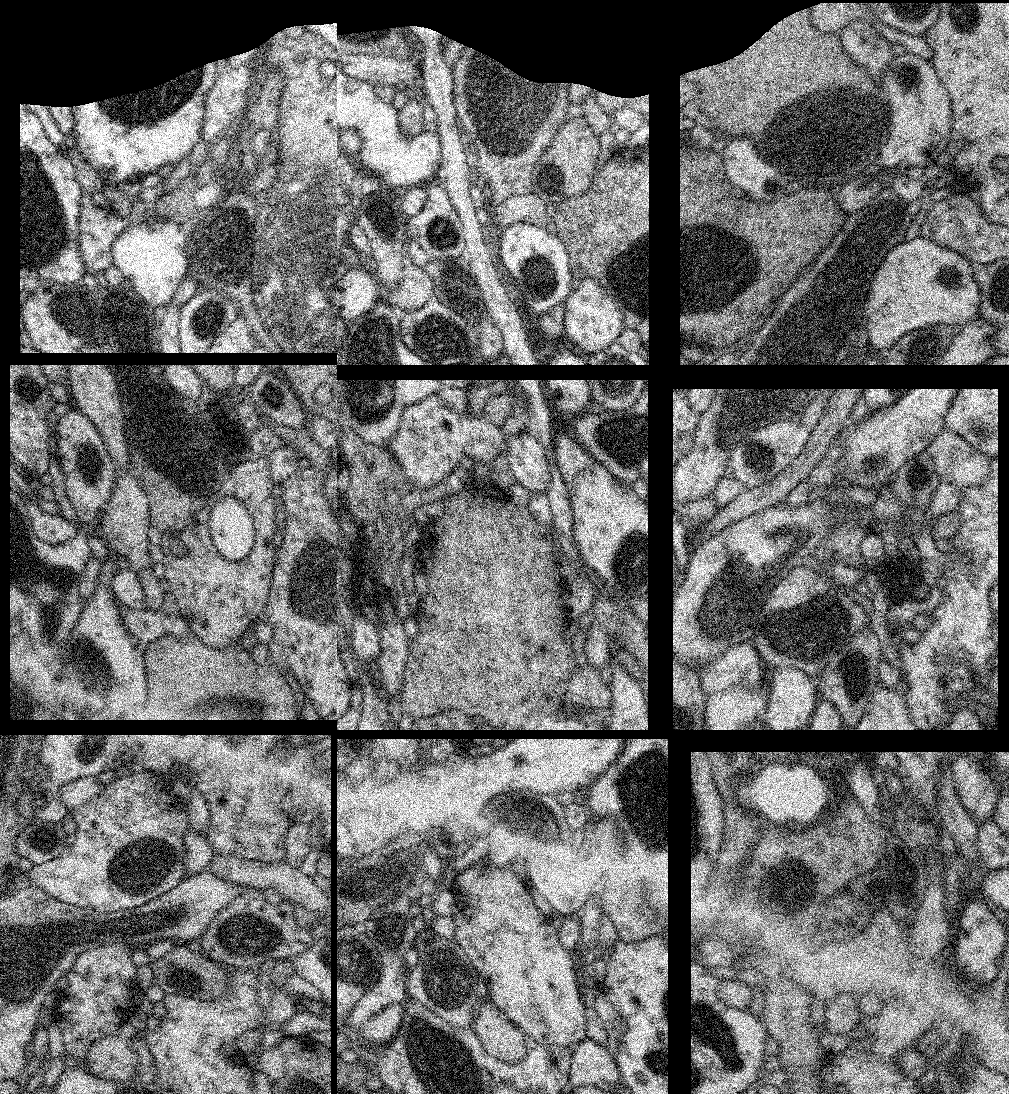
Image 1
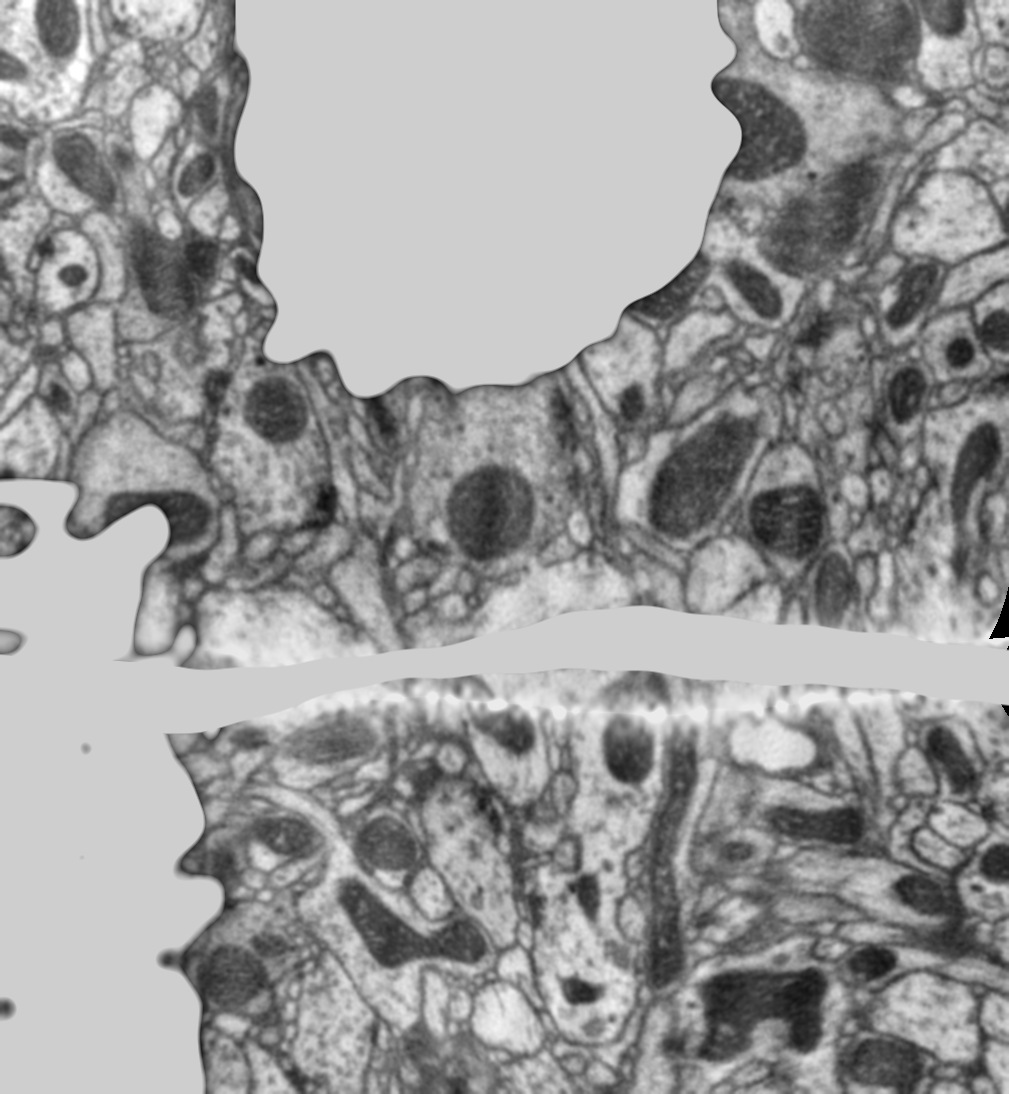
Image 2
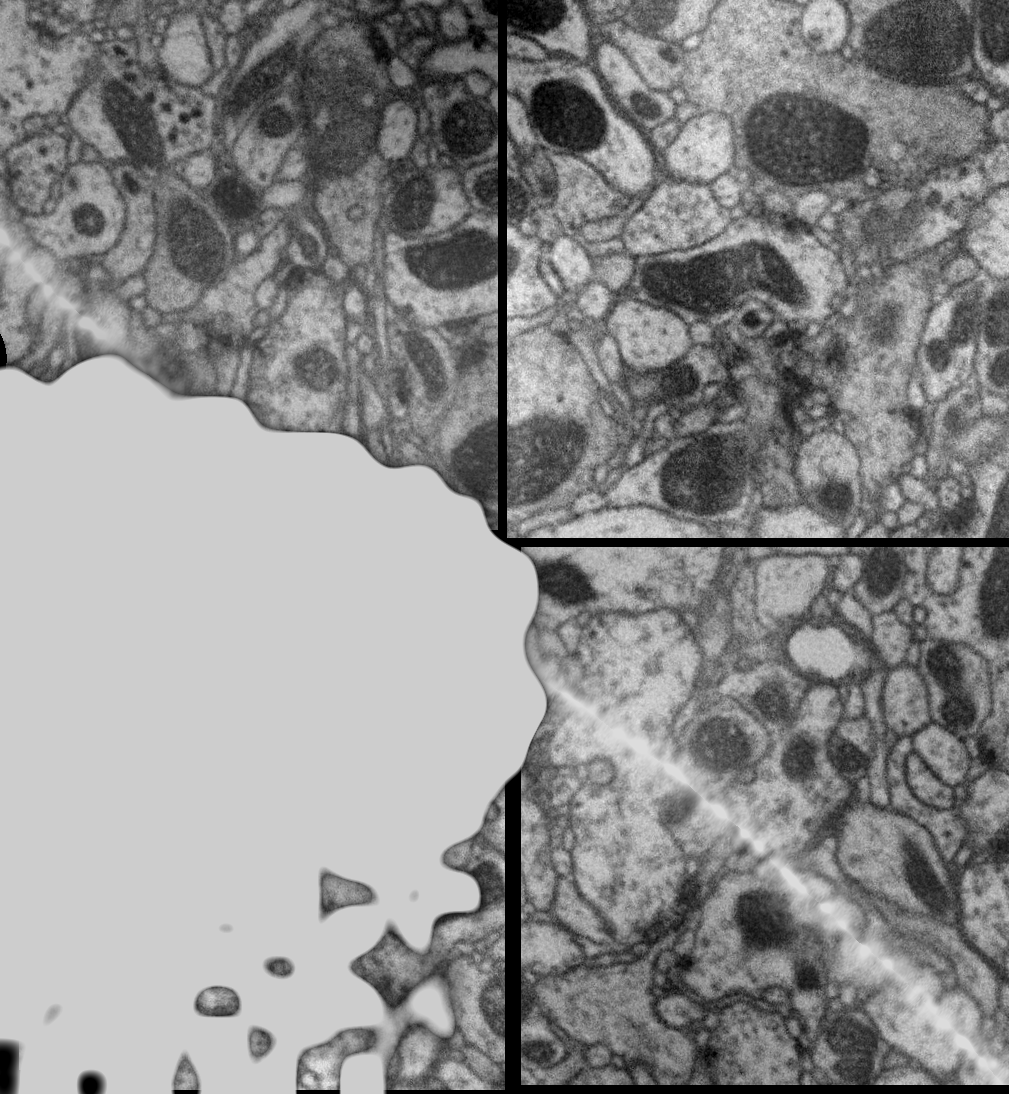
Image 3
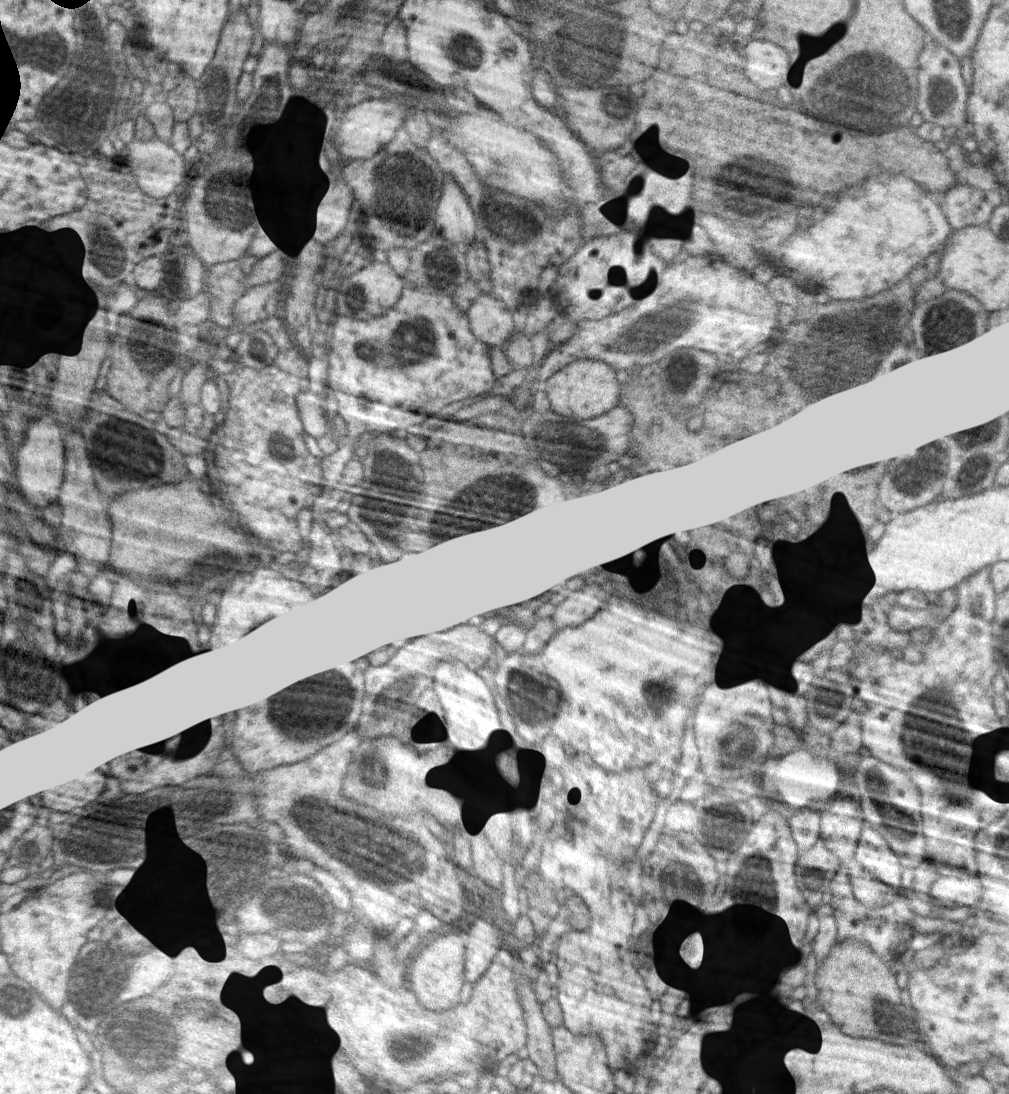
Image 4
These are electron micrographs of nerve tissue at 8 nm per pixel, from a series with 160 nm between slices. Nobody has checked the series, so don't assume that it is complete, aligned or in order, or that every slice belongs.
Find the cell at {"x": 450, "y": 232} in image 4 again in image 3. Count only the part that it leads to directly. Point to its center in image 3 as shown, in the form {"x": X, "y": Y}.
{"x": 513, "y": 110}

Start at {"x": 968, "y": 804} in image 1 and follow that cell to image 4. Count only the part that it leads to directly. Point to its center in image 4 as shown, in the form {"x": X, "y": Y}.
{"x": 841, "y": 824}

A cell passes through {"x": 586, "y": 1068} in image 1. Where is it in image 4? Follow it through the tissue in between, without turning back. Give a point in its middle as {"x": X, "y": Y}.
{"x": 583, "y": 1064}

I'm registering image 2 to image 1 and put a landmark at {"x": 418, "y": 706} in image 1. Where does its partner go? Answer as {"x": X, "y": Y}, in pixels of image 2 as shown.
{"x": 411, "y": 554}

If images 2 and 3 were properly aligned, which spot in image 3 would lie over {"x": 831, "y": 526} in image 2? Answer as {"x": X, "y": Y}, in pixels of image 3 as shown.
{"x": 875, "y": 508}

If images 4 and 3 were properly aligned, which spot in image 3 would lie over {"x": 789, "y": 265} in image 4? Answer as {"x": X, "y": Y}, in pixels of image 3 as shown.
{"x": 845, "y": 223}

